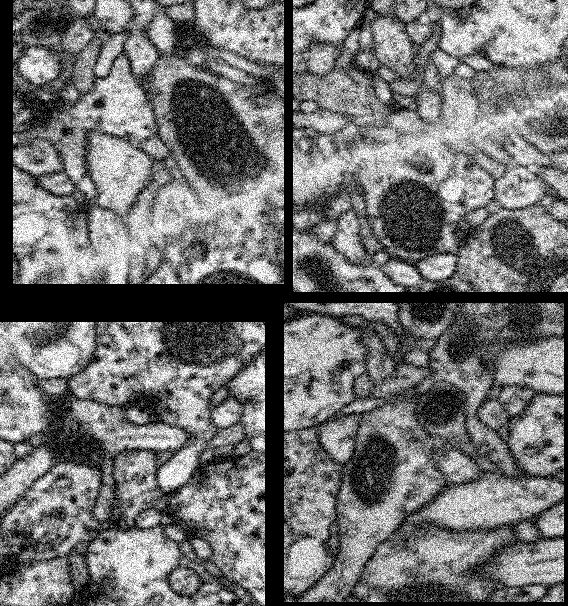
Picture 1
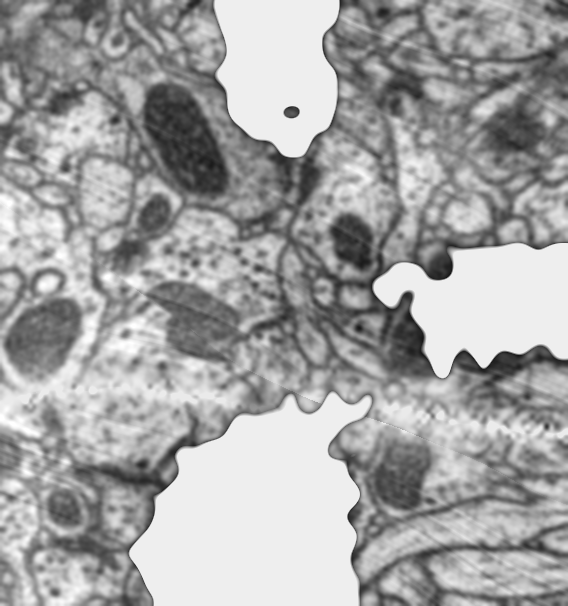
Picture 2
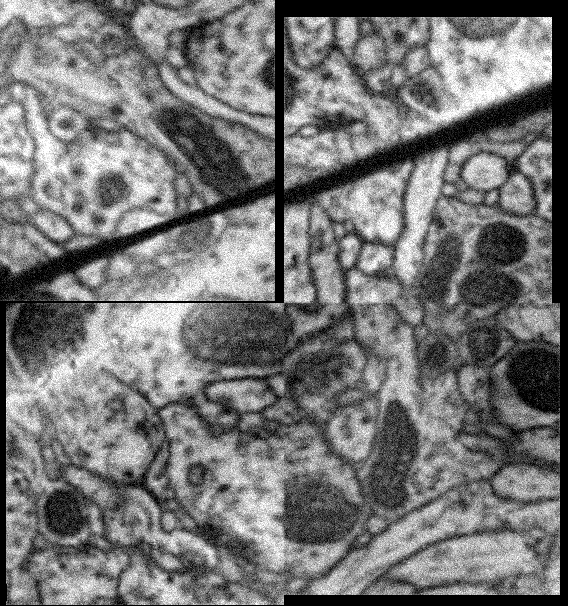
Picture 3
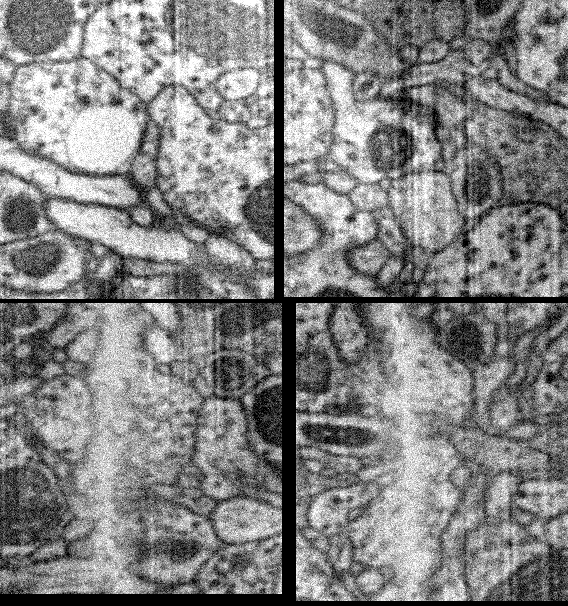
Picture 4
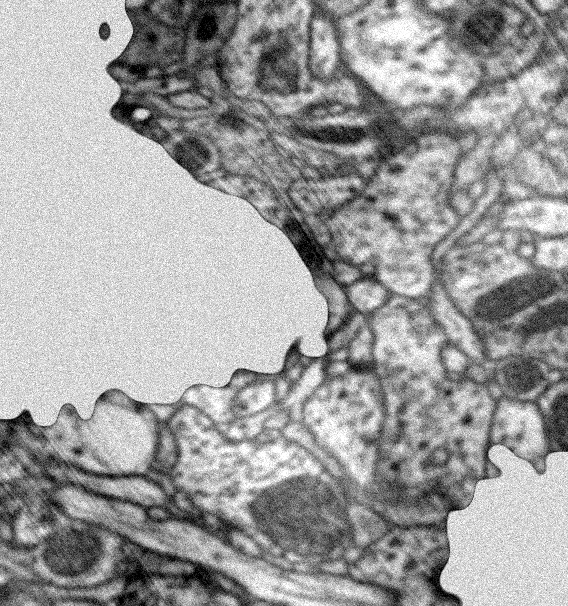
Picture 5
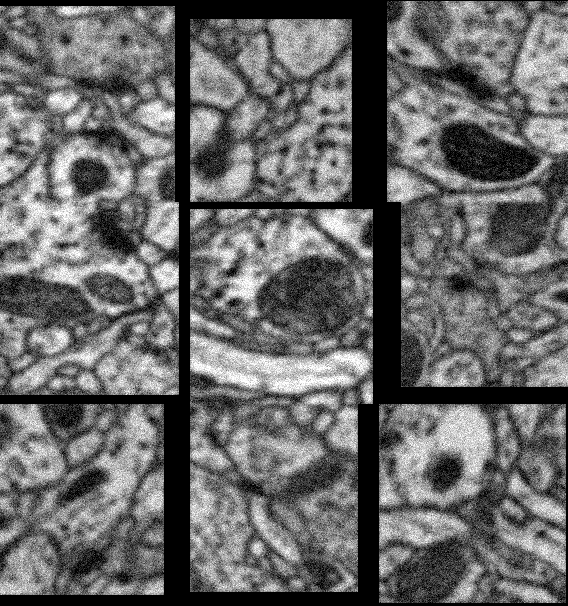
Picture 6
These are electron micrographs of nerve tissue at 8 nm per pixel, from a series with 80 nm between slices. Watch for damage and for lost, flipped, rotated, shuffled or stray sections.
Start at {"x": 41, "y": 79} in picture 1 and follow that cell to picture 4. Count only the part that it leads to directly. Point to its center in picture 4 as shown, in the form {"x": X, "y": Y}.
{"x": 379, "y": 139}

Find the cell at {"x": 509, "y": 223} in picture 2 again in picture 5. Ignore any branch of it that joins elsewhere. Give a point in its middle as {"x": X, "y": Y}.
{"x": 553, "y": 254}

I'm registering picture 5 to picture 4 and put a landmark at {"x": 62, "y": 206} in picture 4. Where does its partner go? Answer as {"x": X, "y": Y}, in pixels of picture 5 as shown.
{"x": 85, "y": 503}

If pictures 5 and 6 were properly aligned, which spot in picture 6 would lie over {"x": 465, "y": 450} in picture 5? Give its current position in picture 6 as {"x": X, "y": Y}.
{"x": 493, "y": 50}

